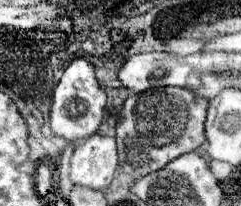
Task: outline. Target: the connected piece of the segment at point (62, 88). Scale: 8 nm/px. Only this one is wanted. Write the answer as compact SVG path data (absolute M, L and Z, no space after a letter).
M77 58L65 68L59 84L55 86L51 120L49 120L51 130L57 136L71 140L71 142L79 142L83 138L89 138L93 132L97 132L97 128L103 120L105 104L107 104L107 96L105 96L103 88L97 84L93 62L87 58Z

